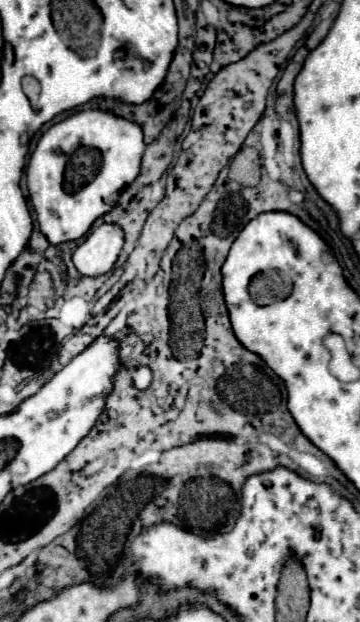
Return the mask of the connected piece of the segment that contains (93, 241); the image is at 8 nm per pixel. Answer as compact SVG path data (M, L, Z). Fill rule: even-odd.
M101 224L73 252L73 264L83 276L107 274L123 248L123 230L117 224Z

